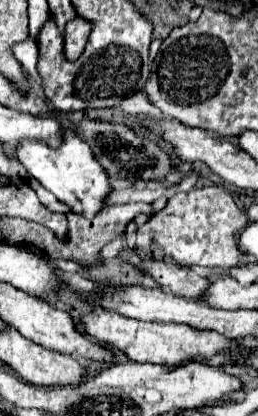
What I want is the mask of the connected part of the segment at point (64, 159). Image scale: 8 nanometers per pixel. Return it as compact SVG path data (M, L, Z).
M63 123L61 129L63 129L63 141L59 149L49 147L41 139L25 139L17 145L17 159L25 165L31 177L35 177L59 201L67 203L71 211L91 219L105 207L105 197L109 195L107 173L95 159L91 147L79 139L77 131L71 125Z

